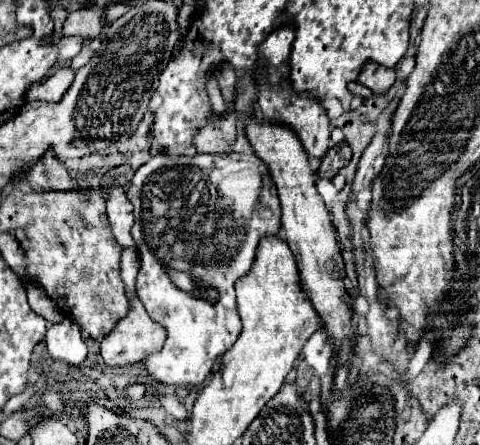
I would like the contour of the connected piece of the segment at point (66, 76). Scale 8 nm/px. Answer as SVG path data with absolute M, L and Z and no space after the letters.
M57 69L51 77L47 77L43 83L39 83L39 85L33 85L31 89L29 89L29 97L27 97L27 101L33 101L33 99L45 99L45 101L59 101L63 95L65 95L65 91L67 91L67 87L73 83L73 77L75 77L75 73L71 71L71 69Z

